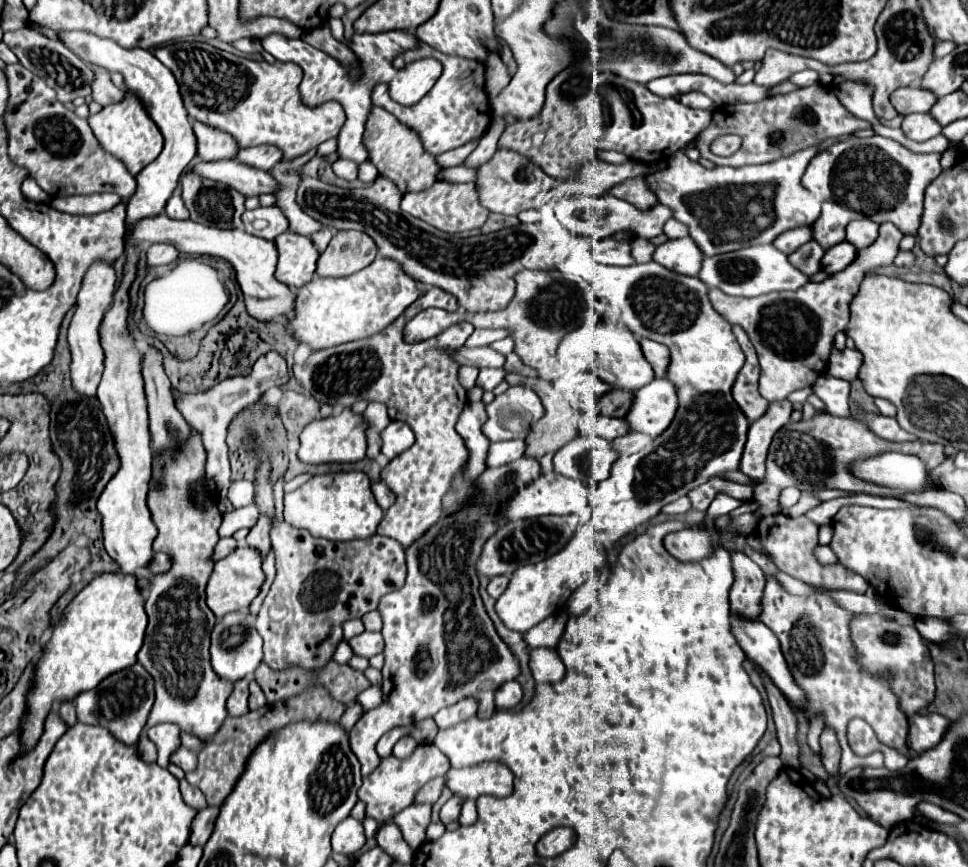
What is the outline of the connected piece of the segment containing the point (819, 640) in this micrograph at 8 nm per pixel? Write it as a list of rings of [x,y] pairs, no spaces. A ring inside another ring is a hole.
[[[766,575],[766,587],[762,595],[762,611],[760,621],[778,635],[782,645],[784,659],[794,681],[806,693],[806,707],[800,713],[810,719],[812,715],[824,715],[824,723],[828,729],[836,731],[838,743],[842,747],[842,765],[840,771],[846,773],[854,767],[882,767],[884,753],[874,751],[868,757],[856,757],[852,751],[846,751],[846,725],[852,717],[860,717],[874,729],[878,741],[886,747],[896,749],[906,759],[912,759],[908,749],[908,721],[904,713],[898,709],[898,701],[888,685],[870,673],[866,673],[856,663],[856,651],[850,641],[848,623],[854,613],[838,607],[826,595],[790,595],[784,587],[772,577]]]

